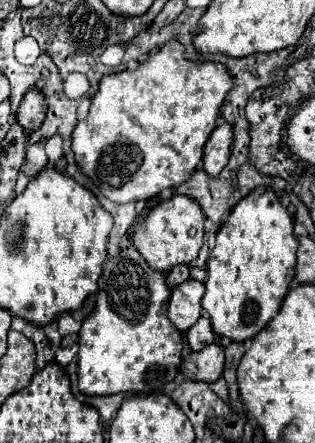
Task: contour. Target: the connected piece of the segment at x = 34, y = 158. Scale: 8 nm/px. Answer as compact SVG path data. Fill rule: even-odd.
M38 140L36 144L30 144L26 148L26 158L24 158L24 164L22 164L22 172L30 178L36 176L40 170L44 170L46 164L48 164L44 144L46 144L46 140Z

